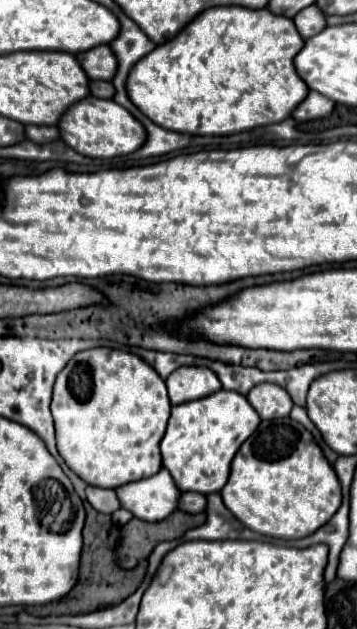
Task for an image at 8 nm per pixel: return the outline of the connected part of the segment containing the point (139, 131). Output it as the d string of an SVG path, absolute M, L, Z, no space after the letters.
M88 96L72 104L60 120L62 140L74 148L78 154L88 158L114 158L126 156L138 150L146 142L146 130L124 106L118 106L114 100L104 100Z

